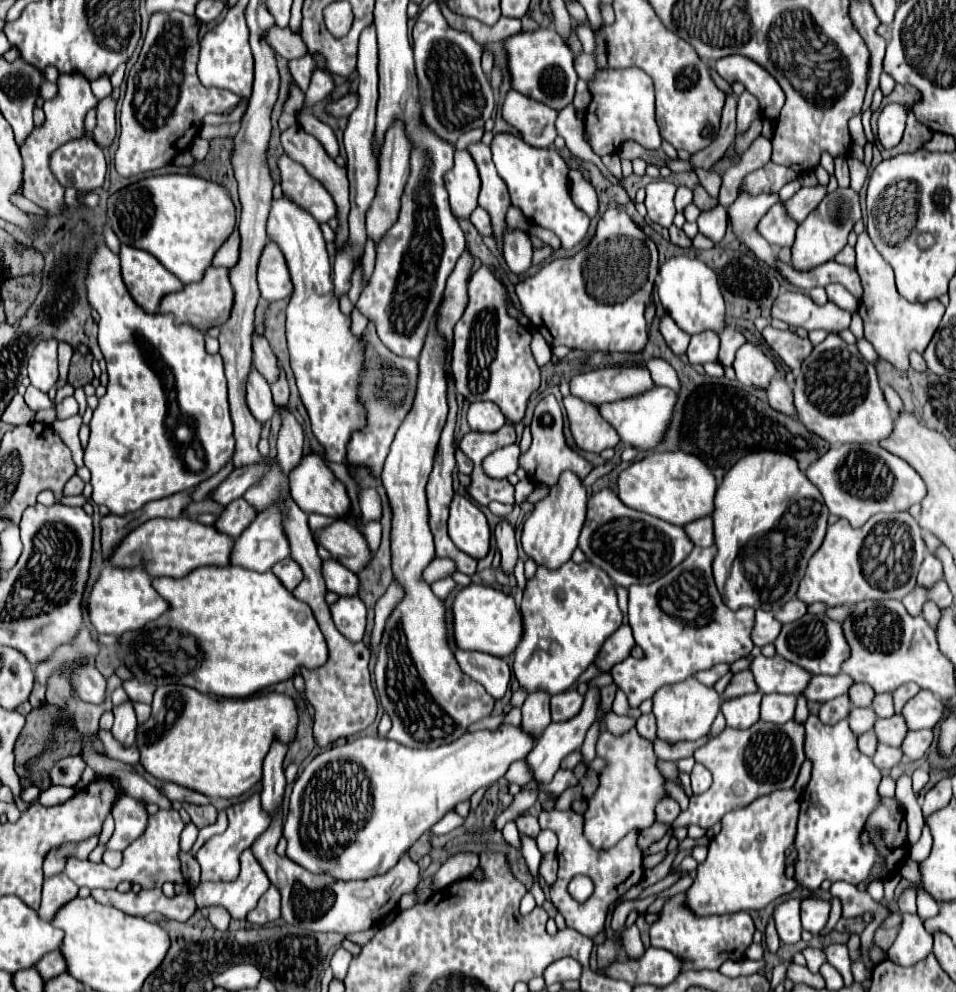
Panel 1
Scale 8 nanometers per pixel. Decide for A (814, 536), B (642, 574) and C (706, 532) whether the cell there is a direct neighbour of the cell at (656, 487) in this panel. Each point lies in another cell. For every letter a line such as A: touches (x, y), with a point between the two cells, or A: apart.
A: touches (713, 500)
B: touches (645, 512)
C: touches (696, 520)

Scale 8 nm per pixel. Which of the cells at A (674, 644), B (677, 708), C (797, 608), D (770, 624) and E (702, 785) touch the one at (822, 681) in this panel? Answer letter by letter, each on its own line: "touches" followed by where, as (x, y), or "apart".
A: apart
B: apart
C: apart
D: apart
E: apart

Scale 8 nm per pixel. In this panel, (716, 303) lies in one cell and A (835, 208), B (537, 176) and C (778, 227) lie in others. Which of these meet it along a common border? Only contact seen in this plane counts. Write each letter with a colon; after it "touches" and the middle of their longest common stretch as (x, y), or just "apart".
A: apart
B: apart
C: apart

